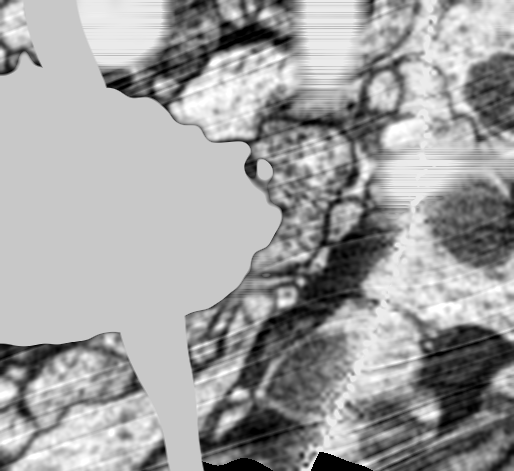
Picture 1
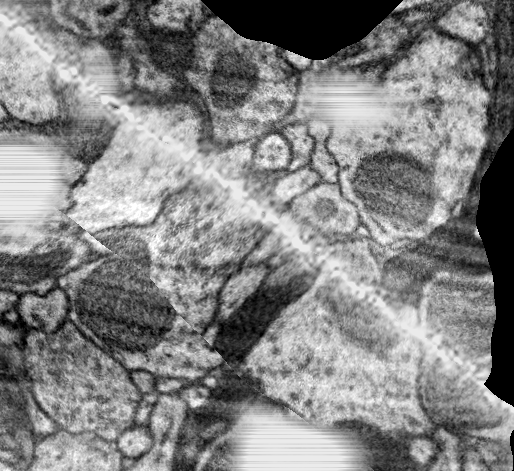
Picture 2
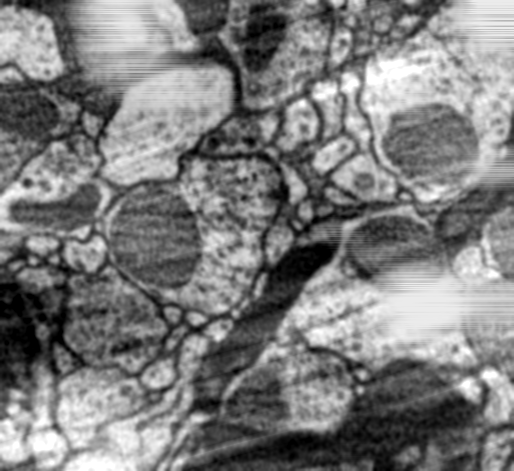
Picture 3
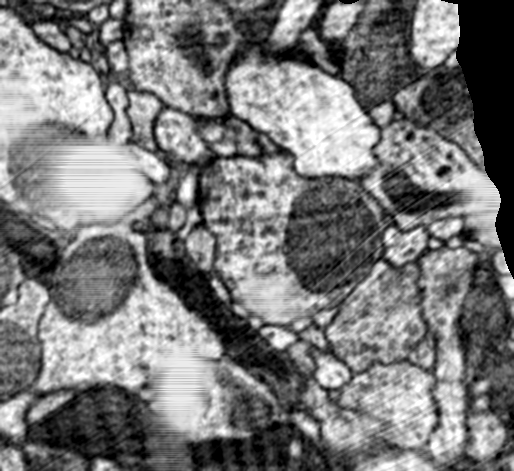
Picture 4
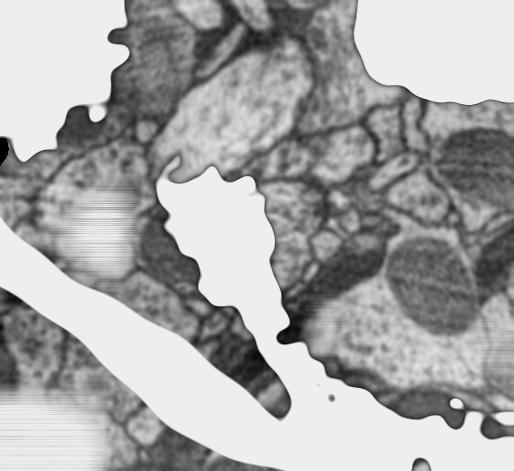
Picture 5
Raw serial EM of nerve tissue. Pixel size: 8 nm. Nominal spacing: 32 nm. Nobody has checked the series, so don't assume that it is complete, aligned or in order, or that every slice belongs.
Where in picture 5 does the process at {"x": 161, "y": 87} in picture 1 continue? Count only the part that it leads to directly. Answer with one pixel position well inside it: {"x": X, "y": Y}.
{"x": 144, "y": 131}

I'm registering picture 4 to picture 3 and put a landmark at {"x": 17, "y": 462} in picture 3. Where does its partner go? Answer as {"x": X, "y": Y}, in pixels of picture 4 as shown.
{"x": 482, "y": 461}

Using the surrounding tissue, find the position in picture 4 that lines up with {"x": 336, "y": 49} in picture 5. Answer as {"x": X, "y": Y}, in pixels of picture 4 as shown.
{"x": 198, "y": 47}

